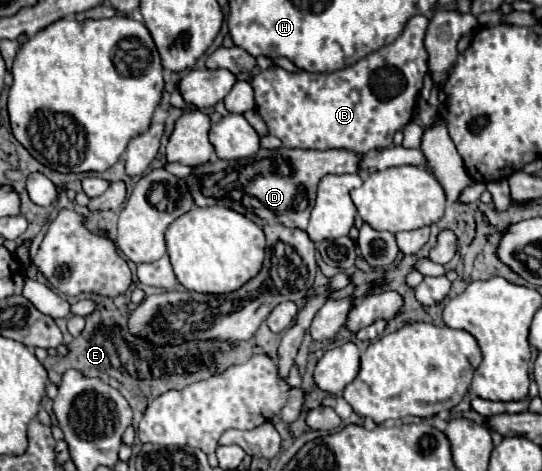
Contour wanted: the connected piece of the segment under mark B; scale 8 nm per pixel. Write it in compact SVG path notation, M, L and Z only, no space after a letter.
M412 16L412 20L408 20L402 34L390 48L372 52L354 66L348 66L332 74L312 74L312 72L292 74L278 66L262 70L250 82L254 88L256 110L266 122L270 134L280 138L286 148L314 148L314 150L348 148L360 154L366 154L370 150L384 150L392 146L394 132L402 130L414 118L416 98L420 94L424 76L428 72L426 68L428 52L424 48L426 28L428 28L426 16Z

